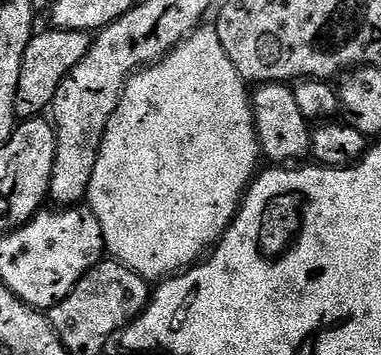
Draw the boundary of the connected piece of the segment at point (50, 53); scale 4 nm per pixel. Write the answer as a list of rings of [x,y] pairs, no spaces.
[[[61,28],[47,31],[37,31],[24,51],[16,91],[16,119],[20,122],[39,117],[51,109],[54,94],[58,86],[62,86],[62,78],[66,78],[66,74],[70,74],[70,70],[74,70],[82,58],[86,58],[92,45],[93,37],[86,32]]]

